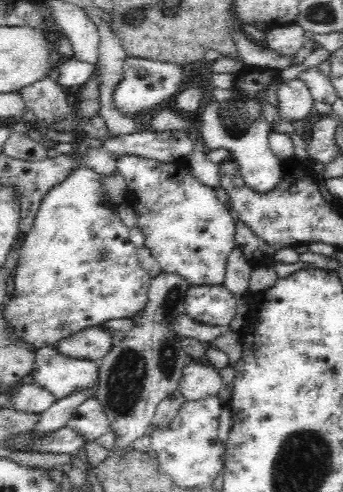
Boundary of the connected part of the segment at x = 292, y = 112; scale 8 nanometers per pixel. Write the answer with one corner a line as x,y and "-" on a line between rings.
299,77
283,83
281,87
278,87
277,93
279,115
285,121
301,121
314,108
314,99
312,98
311,91
305,85
305,81

